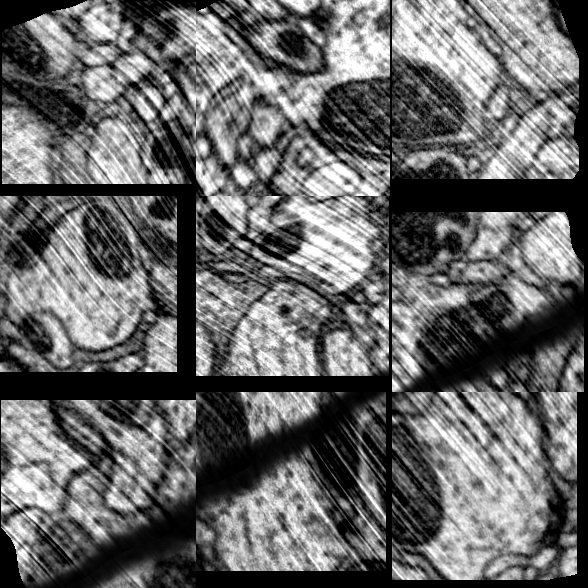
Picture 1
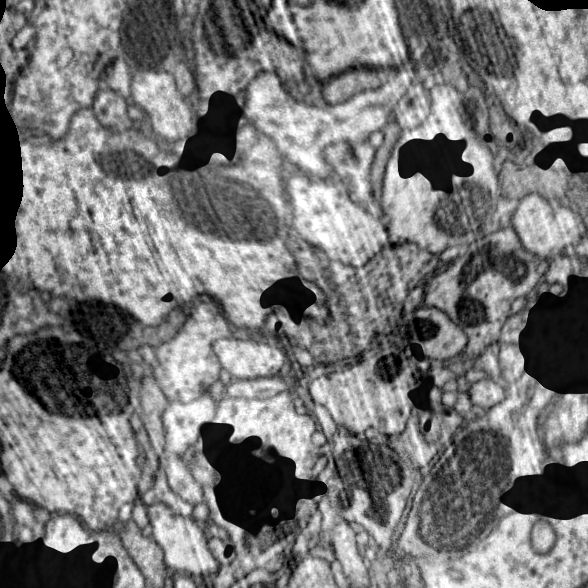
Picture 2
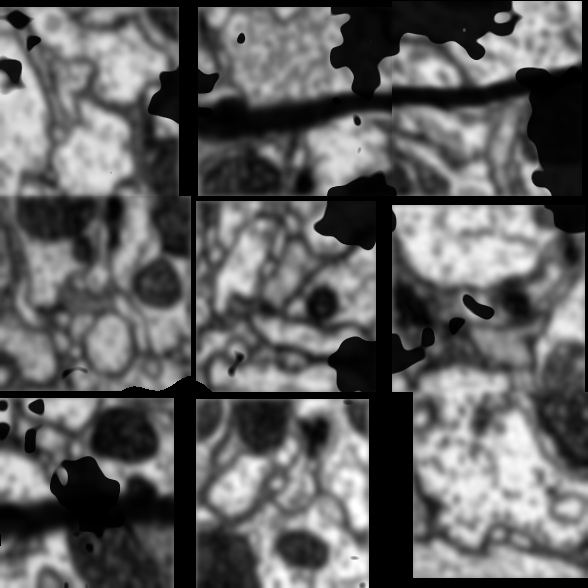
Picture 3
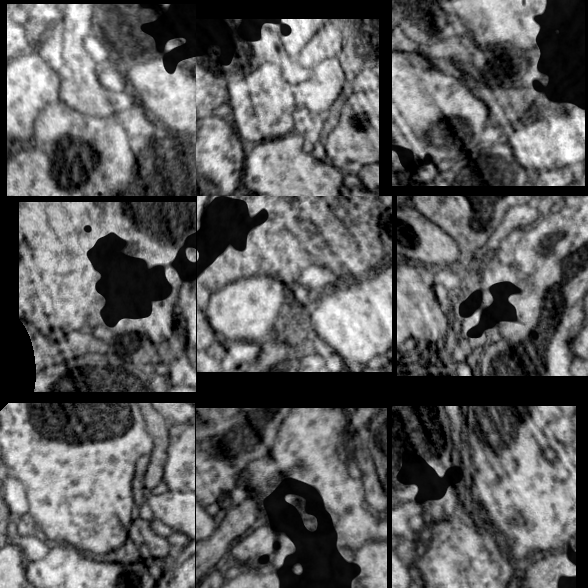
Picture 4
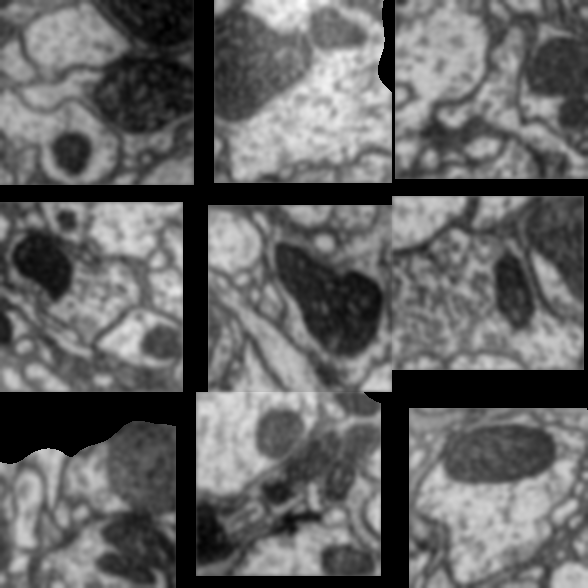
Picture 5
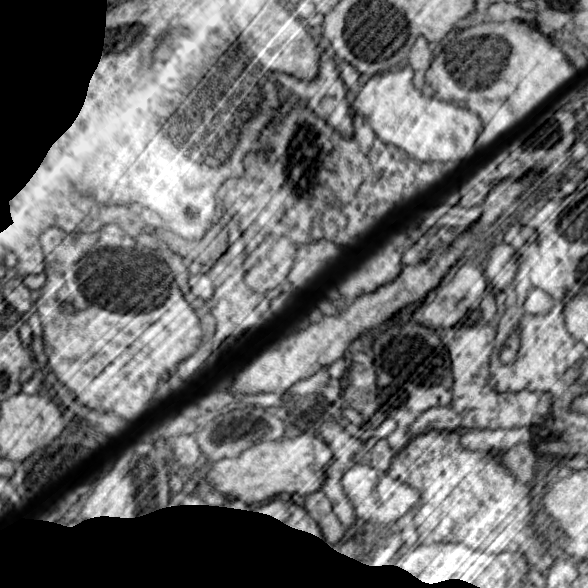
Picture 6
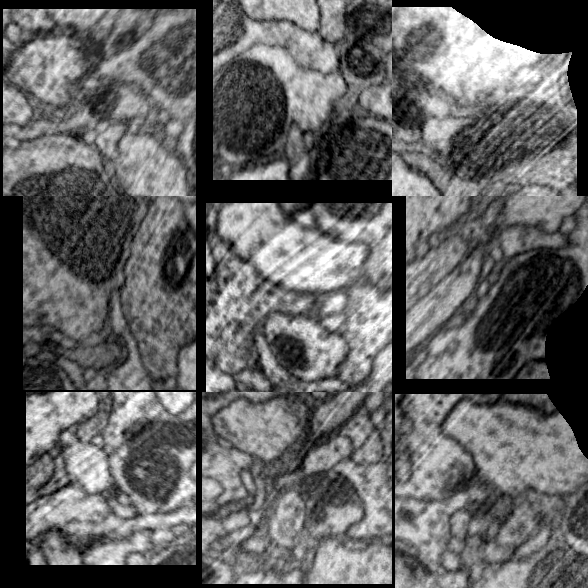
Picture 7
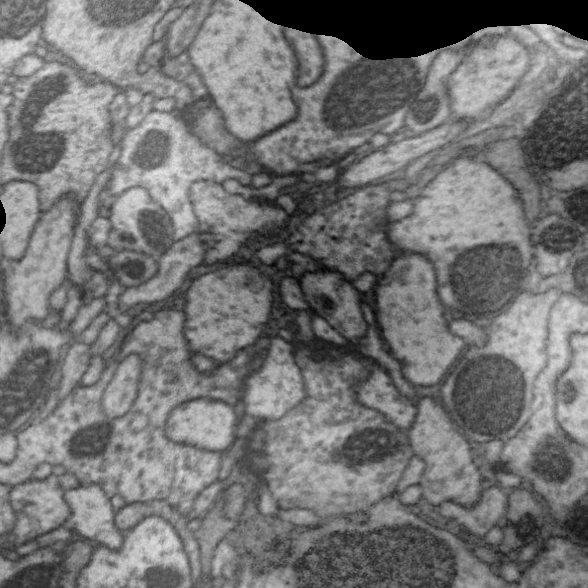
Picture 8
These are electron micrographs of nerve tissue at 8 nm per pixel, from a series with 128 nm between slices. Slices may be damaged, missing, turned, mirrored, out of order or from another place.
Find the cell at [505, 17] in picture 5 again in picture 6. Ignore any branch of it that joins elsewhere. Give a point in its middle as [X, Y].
[487, 306]

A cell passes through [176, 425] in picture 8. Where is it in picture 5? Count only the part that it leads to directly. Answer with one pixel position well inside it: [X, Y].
[326, 242]

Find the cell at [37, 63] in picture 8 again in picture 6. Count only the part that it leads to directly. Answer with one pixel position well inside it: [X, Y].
[559, 577]

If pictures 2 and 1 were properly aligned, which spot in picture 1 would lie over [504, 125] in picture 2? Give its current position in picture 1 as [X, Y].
[17, 208]

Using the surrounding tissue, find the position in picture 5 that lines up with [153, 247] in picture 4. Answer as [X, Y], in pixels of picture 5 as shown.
[243, 107]

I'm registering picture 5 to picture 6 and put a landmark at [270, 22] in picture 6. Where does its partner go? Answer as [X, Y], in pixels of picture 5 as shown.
[178, 171]

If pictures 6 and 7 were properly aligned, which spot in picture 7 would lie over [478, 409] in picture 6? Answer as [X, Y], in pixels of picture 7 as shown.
[385, 523]

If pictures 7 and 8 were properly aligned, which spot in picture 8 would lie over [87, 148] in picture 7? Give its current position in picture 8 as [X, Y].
[469, 552]

